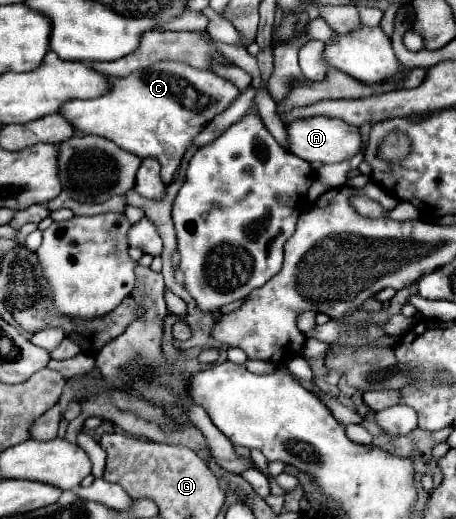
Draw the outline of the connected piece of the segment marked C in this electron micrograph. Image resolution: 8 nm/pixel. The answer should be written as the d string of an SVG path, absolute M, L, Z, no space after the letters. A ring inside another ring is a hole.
M162 60L144 70L134 70L126 78L110 76L106 94L92 100L68 100L58 112L82 134L108 138L122 150L134 152L140 158L158 158L162 182L168 186L192 138L206 122L224 112L238 94L240 90L230 80L210 70L196 70L182 62Z

